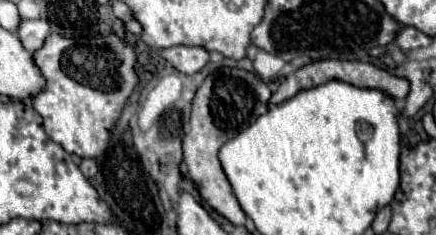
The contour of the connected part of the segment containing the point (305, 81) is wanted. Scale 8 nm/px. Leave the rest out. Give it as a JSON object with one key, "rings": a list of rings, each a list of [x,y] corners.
{"rings":[[[319,60],[319,62],[313,62],[313,64],[307,64],[303,68],[299,68],[297,72],[289,74],[283,84],[273,92],[271,96],[271,104],[279,104],[287,98],[293,98],[299,90],[305,90],[305,88],[311,88],[311,86],[319,86],[327,80],[341,80],[341,82],[347,82],[347,84],[353,84],[357,88],[377,88],[377,90],[383,90],[385,94],[389,94],[391,98],[395,100],[403,100],[407,94],[409,94],[409,82],[407,78],[399,78],[383,68],[377,68],[375,64],[369,64],[369,62],[359,62],[359,60]]]}

